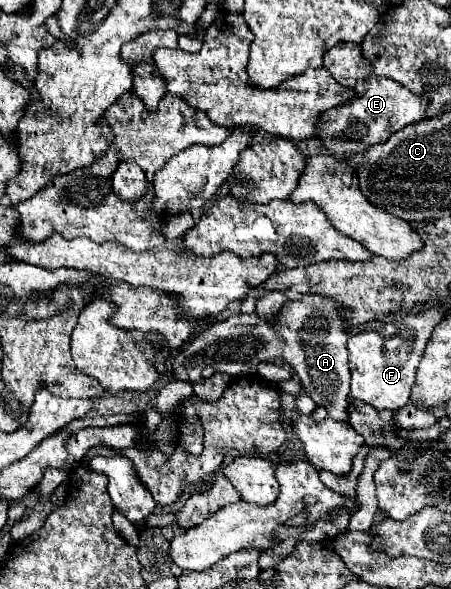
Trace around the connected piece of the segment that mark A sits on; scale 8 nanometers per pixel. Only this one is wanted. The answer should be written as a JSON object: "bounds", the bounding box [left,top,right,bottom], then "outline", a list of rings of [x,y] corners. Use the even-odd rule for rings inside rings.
{"bounds":[172,292,350,422],"outline":[[[306,292],[298,300],[286,300],[274,322],[260,318],[256,312],[232,316],[224,322],[208,326],[184,350],[180,350],[172,360],[172,372],[178,376],[178,380],[194,384],[198,380],[210,378],[216,372],[226,372],[232,378],[252,376],[258,372],[260,362],[272,362],[274,358],[280,358],[300,378],[304,392],[318,406],[328,410],[330,418],[346,422],[346,394],[350,392],[346,348],[350,334],[342,322],[346,312],[348,308],[330,296]]]}

